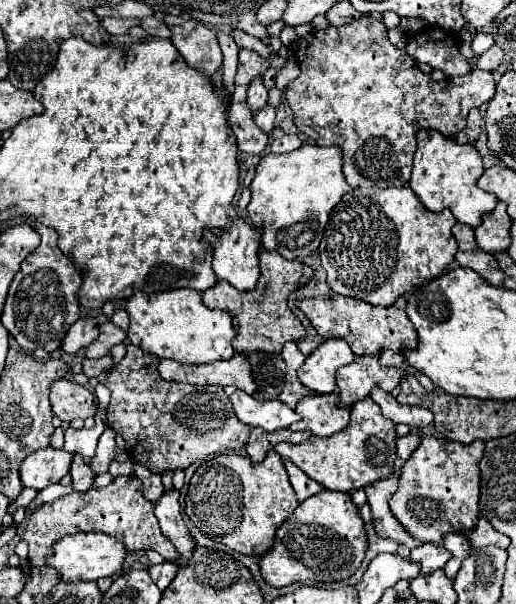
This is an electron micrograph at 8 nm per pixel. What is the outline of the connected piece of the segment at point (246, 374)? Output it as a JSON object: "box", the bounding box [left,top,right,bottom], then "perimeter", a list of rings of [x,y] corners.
{"box":[159,355,259,395],"perimeter":[[[233,355],[227,361],[215,361],[207,365],[181,365],[175,361],[161,359],[159,373],[167,381],[181,381],[193,385],[219,385],[219,387],[235,385],[237,389],[243,389],[249,395],[253,395],[259,389],[253,379],[251,365],[243,355]]]}

